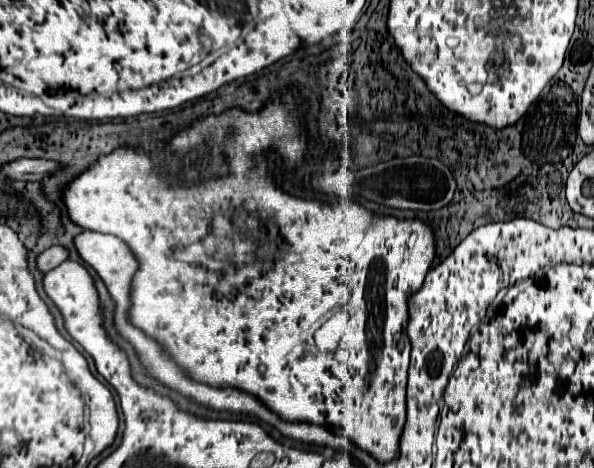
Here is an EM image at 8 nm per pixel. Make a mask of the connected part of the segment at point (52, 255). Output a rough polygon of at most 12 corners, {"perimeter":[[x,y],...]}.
{"perimeter":[[52,246],[38,256],[38,268],[50,272],[70,252],[64,246]]}

